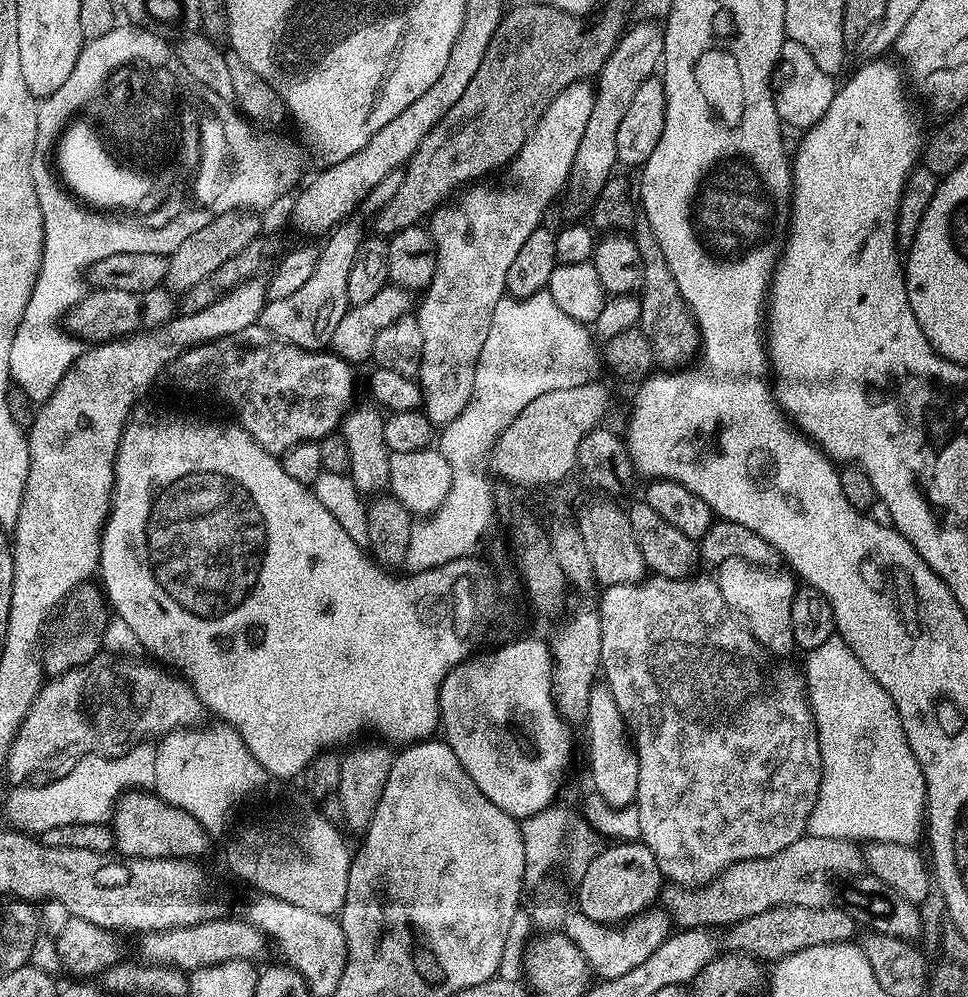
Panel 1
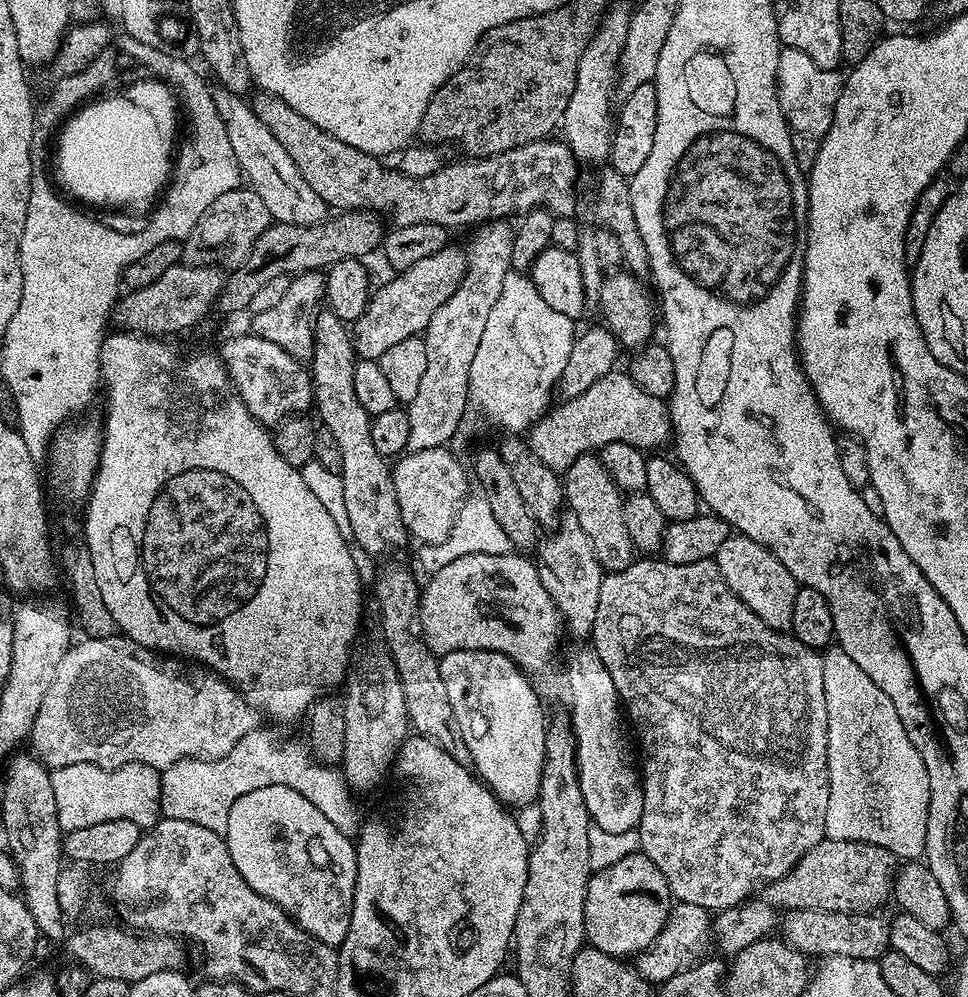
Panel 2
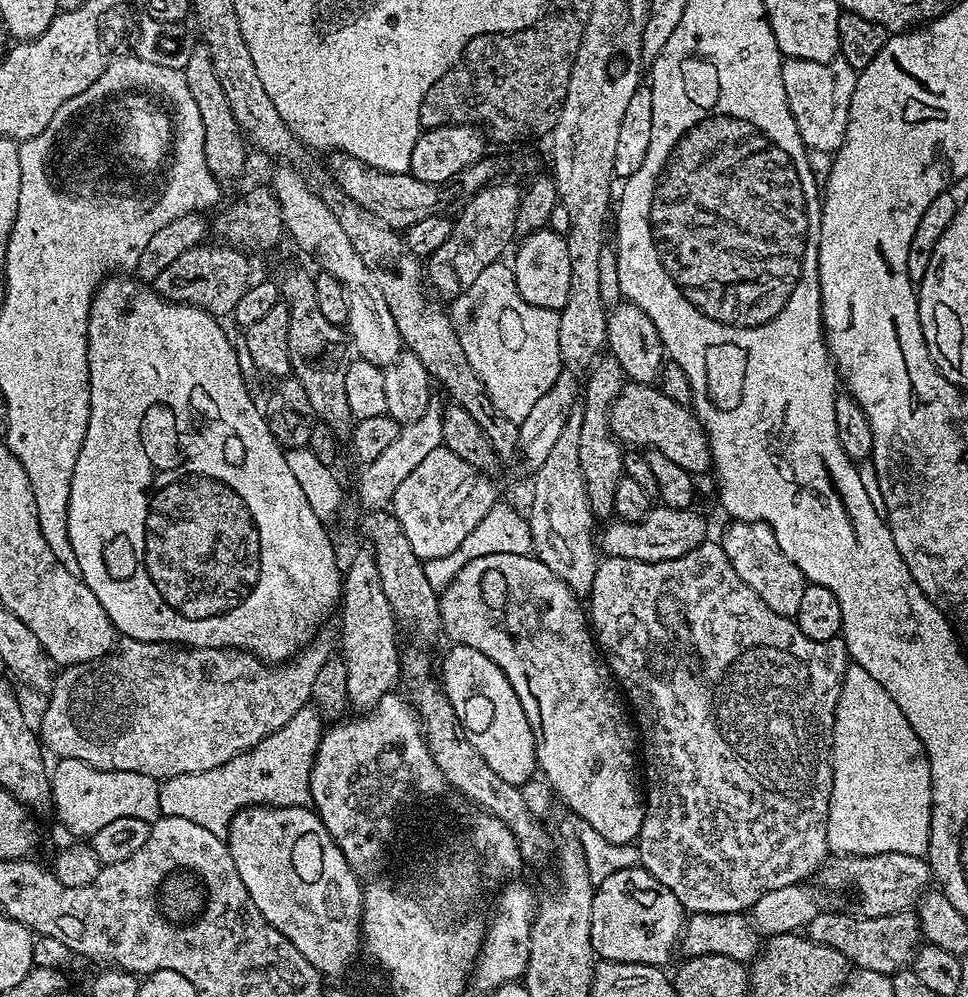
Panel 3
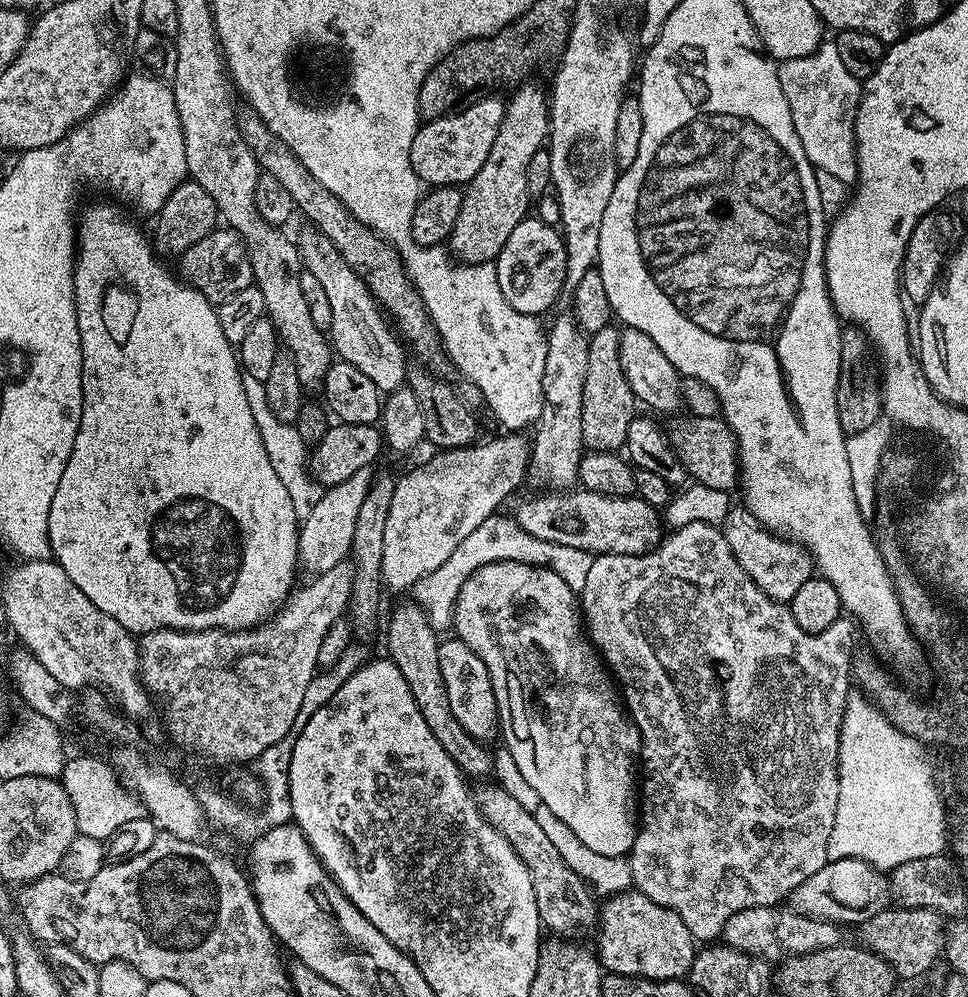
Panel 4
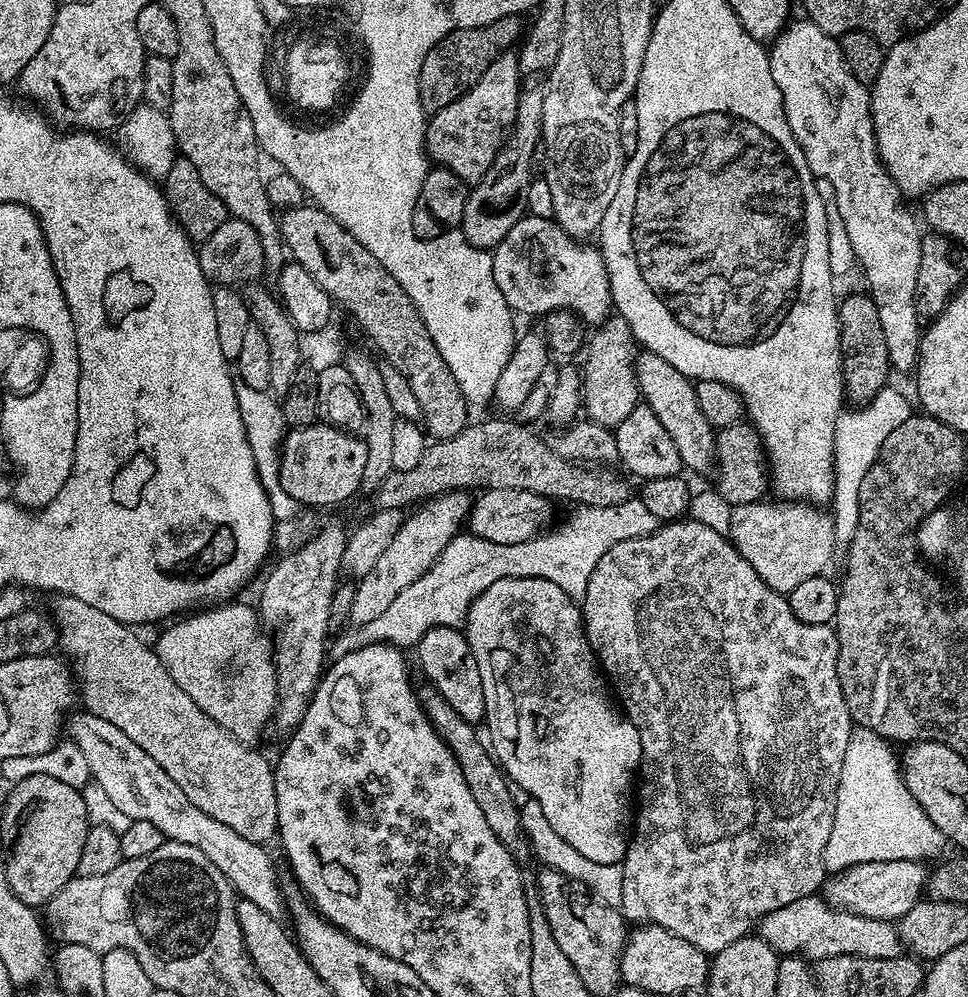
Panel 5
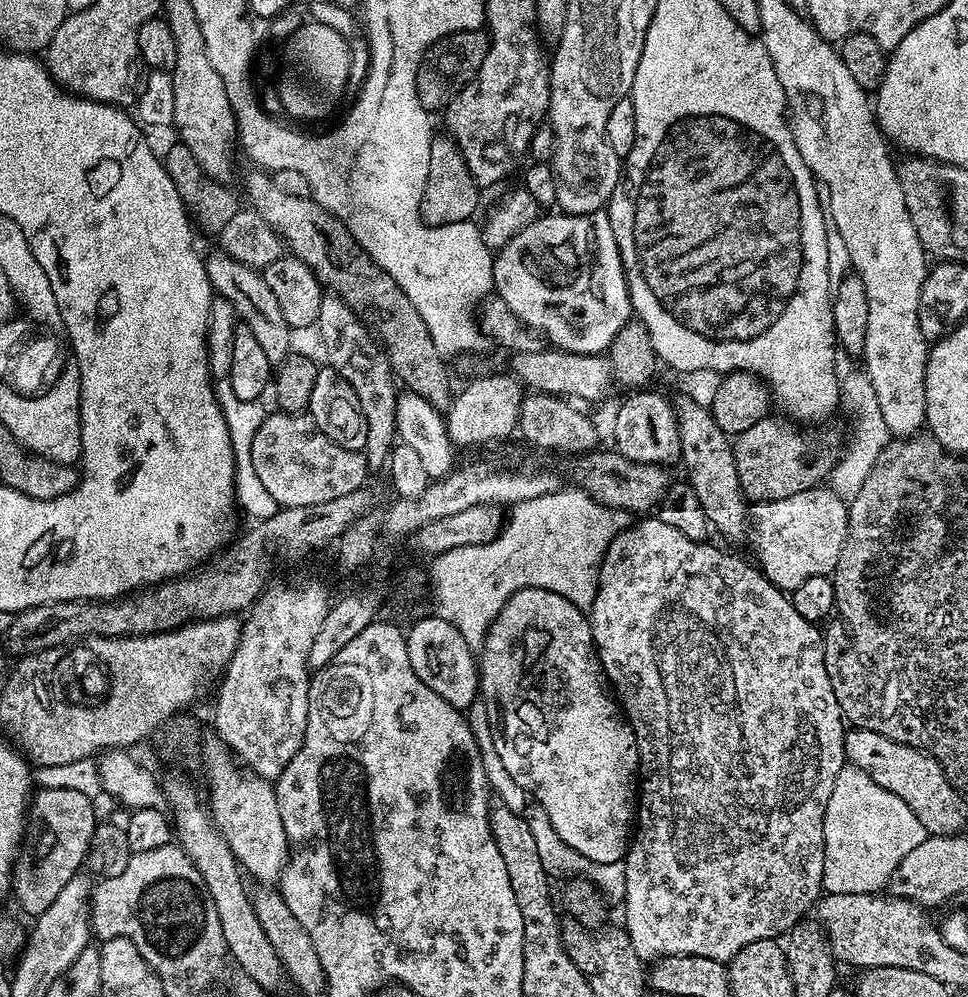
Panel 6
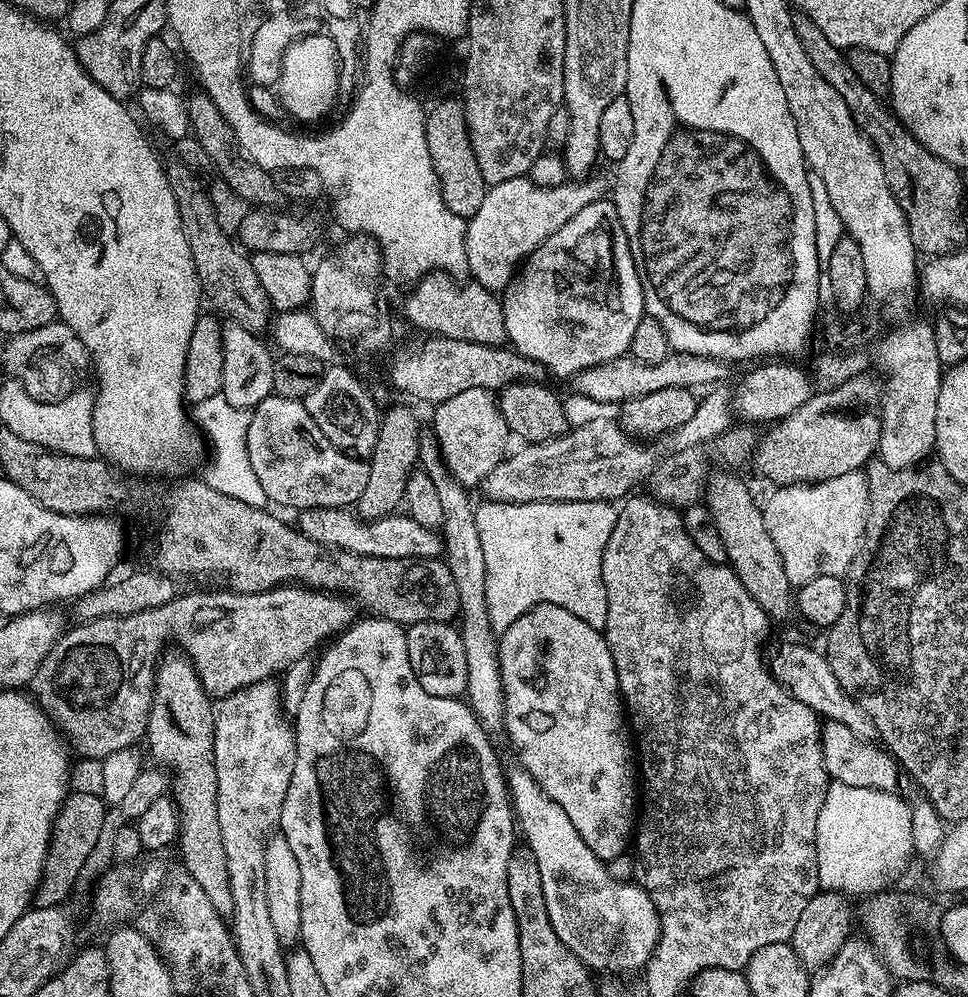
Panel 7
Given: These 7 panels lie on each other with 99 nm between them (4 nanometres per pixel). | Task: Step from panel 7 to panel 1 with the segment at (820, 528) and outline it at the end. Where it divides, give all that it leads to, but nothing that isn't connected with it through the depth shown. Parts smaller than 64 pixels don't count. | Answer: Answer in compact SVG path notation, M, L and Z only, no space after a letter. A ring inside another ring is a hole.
M730 558L730 562L722 562L715 565L714 579L718 582L718 590L722 590L722 598L726 598L729 608L736 613L743 623L748 625L750 634L764 647L773 657L788 658L794 652L794 630L790 630L790 606L796 593L798 584L787 571L775 572L777 569L762 564L744 562L742 558Z

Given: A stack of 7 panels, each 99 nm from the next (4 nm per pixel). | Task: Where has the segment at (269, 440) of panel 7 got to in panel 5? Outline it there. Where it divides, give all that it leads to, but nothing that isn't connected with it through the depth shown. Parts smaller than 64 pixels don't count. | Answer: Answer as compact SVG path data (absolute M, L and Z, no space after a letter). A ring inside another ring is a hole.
M327 422L307 424L304 428L293 428L284 437L280 446L280 485L294 498L297 505L312 510L328 508L331 504L340 504L352 495L360 492L362 470L366 467L366 446L359 435L351 431L336 428Z

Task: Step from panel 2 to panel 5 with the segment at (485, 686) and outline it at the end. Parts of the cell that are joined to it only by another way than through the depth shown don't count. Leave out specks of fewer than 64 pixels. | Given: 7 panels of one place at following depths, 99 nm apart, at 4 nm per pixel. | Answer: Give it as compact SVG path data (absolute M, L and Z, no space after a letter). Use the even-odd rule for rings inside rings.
M431 628L419 644L415 645L415 652L421 666L424 667L427 683L438 689L442 698L446 698L446 702L450 702L450 706L458 710L463 720L467 720L473 726L479 725L479 720L481 723L486 716L482 674L478 674L478 662L474 662L467 635L454 628Z

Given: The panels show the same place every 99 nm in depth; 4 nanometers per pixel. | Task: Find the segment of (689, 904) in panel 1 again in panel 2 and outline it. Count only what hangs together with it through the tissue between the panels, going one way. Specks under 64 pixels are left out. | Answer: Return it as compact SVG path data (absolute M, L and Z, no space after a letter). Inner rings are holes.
M829 840L818 842L806 854L802 854L800 861L795 864L782 878L773 884L763 885L763 903L771 908L784 912L798 910L826 910L827 912L867 912L875 913L884 903L889 902L893 895L893 880L896 879L898 858L890 850L882 846L874 846L870 842L854 842L853 840Z

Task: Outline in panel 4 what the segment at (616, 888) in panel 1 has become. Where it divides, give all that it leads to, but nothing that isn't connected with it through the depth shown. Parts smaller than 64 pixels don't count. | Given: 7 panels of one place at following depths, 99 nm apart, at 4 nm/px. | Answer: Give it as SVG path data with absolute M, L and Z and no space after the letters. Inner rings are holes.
M635 890L620 892L617 896L609 896L603 901L602 907L598 912L598 933L599 932L600 952L598 948L598 959L603 971L614 976L641 976L643 980L684 980L688 975L688 971L692 969L692 963L698 951L697 940L690 934L690 930L686 930L686 922L682 922L682 918L678 918L678 914L674 910L670 910L666 906L658 906L658 902L646 898L646 894Z

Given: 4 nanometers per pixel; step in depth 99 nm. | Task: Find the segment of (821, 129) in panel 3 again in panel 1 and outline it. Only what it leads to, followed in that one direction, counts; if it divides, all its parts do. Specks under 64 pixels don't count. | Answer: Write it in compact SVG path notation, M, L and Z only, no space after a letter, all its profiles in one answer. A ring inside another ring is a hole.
M785 39L780 60L776 63L776 70L772 74L772 101L778 110L781 125L799 130L813 128L820 121L822 114L830 110L830 102L836 97L837 81L830 74L825 74L814 63L814 58L806 54L806 49L798 46L798 42Z

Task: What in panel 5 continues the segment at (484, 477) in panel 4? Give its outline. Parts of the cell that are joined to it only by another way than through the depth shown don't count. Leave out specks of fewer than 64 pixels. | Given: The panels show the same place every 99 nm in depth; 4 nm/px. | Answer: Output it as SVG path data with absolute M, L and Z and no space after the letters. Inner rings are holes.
M467 491L446 492L424 500L405 515L386 550L378 554L378 562L374 562L370 574L359 577L354 606L350 606L350 621L353 625L365 624L381 616L390 607L390 602L394 602L394 598L406 590L406 586L418 582L418 578L422 578L422 574L426 574L426 570L438 562L442 550L446 550L446 546L467 521L473 501Z

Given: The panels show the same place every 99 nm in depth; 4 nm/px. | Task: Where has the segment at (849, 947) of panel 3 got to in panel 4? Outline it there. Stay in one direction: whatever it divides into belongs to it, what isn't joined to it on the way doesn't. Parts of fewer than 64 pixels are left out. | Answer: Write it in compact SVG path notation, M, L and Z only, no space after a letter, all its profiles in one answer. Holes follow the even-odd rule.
M889 906L858 926L859 943L892 965L901 981L924 976L945 955L946 920L929 908Z

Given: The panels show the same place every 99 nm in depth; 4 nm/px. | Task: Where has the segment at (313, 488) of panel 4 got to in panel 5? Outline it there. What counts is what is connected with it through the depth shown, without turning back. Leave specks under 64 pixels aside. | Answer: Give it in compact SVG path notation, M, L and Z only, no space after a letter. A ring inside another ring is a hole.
M242 383L236 385L236 397L246 426L250 450L254 454L256 473L260 475L262 486L268 491L268 501L272 507L273 517L280 522L293 520L298 515L297 502L294 498L290 498L290 494L286 494L286 490L280 485L280 446L284 443L286 435L281 401L271 391L254 390L254 386L246 386Z

